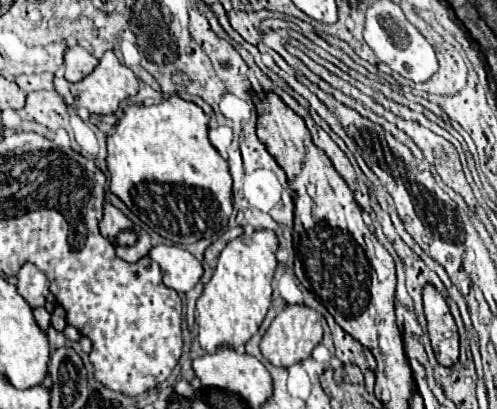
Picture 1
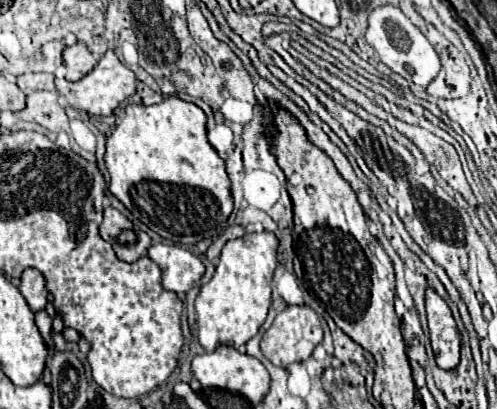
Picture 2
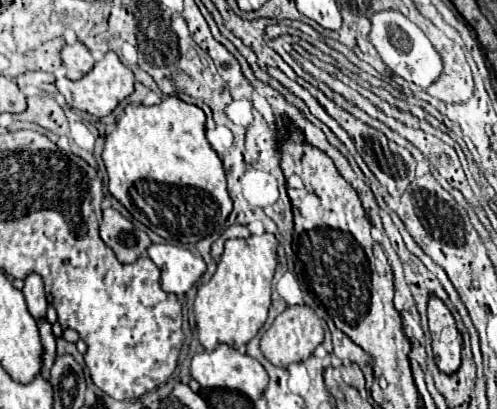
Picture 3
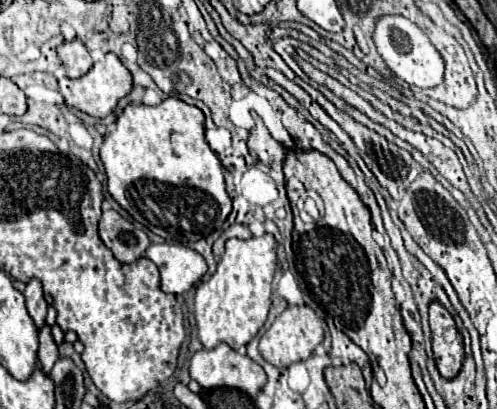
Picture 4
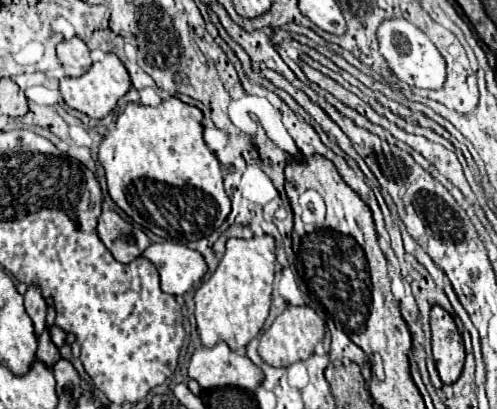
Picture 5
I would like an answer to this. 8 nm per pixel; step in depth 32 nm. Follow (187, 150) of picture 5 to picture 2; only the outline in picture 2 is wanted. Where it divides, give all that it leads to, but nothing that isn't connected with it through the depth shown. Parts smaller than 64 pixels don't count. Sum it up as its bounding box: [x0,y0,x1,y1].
[106,96,232,246]

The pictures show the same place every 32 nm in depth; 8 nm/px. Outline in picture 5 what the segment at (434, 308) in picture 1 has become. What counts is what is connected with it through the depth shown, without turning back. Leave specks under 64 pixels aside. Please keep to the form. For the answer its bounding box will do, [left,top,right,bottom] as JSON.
[432,306,464,384]

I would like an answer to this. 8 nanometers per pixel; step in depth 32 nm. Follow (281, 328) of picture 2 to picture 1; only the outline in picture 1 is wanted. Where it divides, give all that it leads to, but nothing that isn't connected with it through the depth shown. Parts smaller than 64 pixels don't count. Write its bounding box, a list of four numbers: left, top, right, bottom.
[260,306,322,366]

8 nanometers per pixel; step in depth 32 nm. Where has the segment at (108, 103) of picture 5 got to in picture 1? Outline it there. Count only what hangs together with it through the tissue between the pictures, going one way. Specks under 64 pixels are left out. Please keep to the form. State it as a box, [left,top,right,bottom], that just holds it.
[54,50,138,116]

